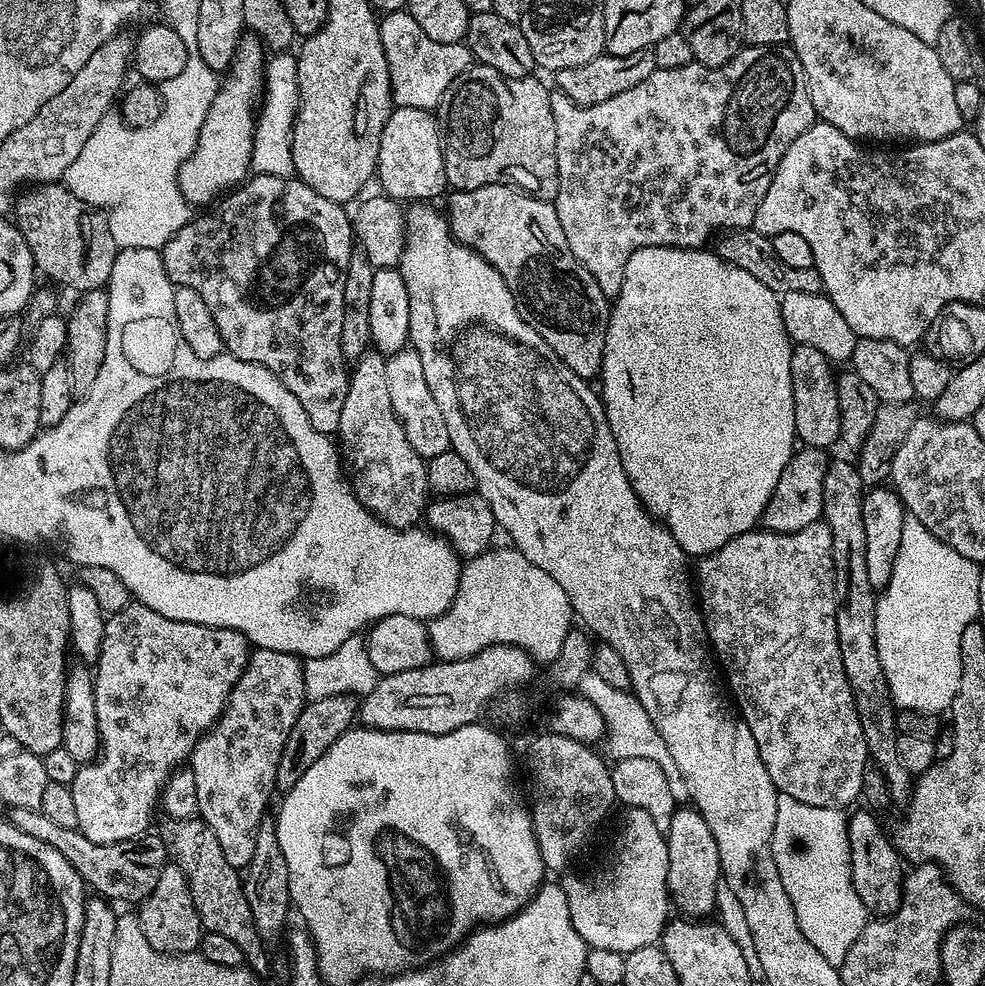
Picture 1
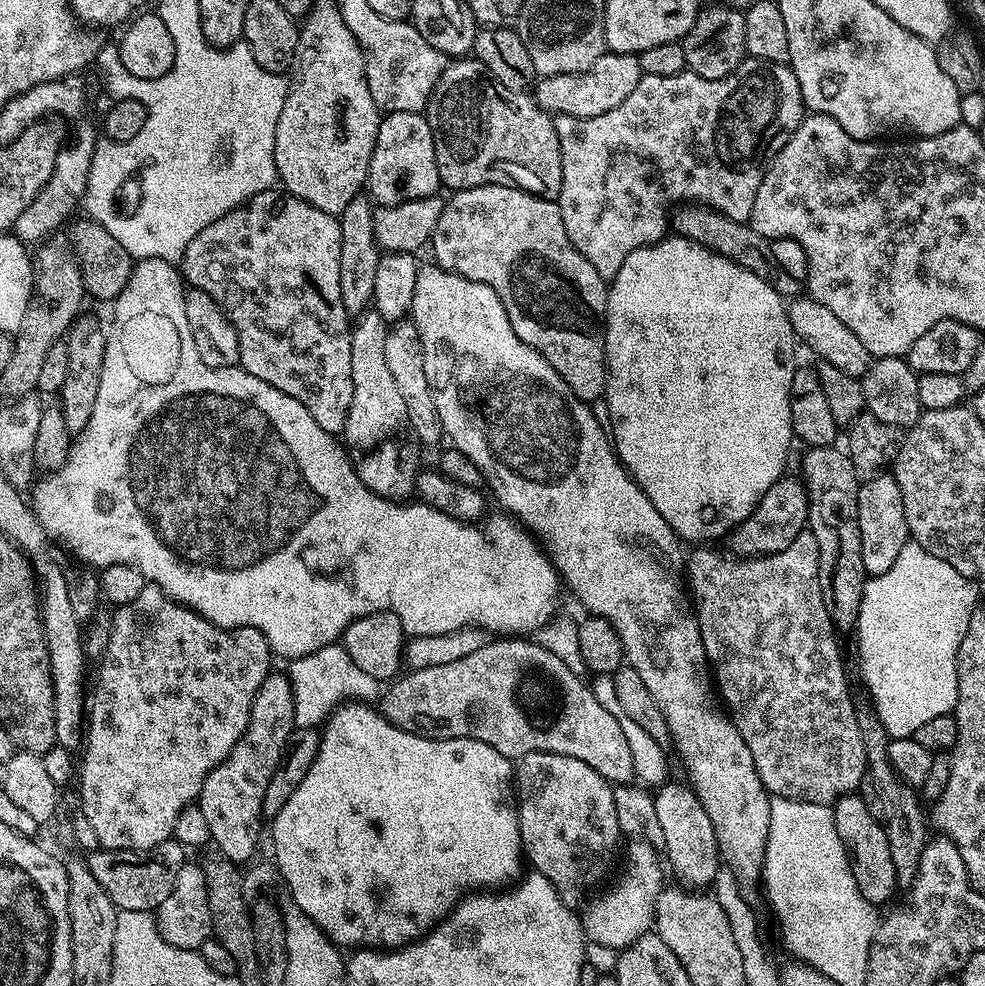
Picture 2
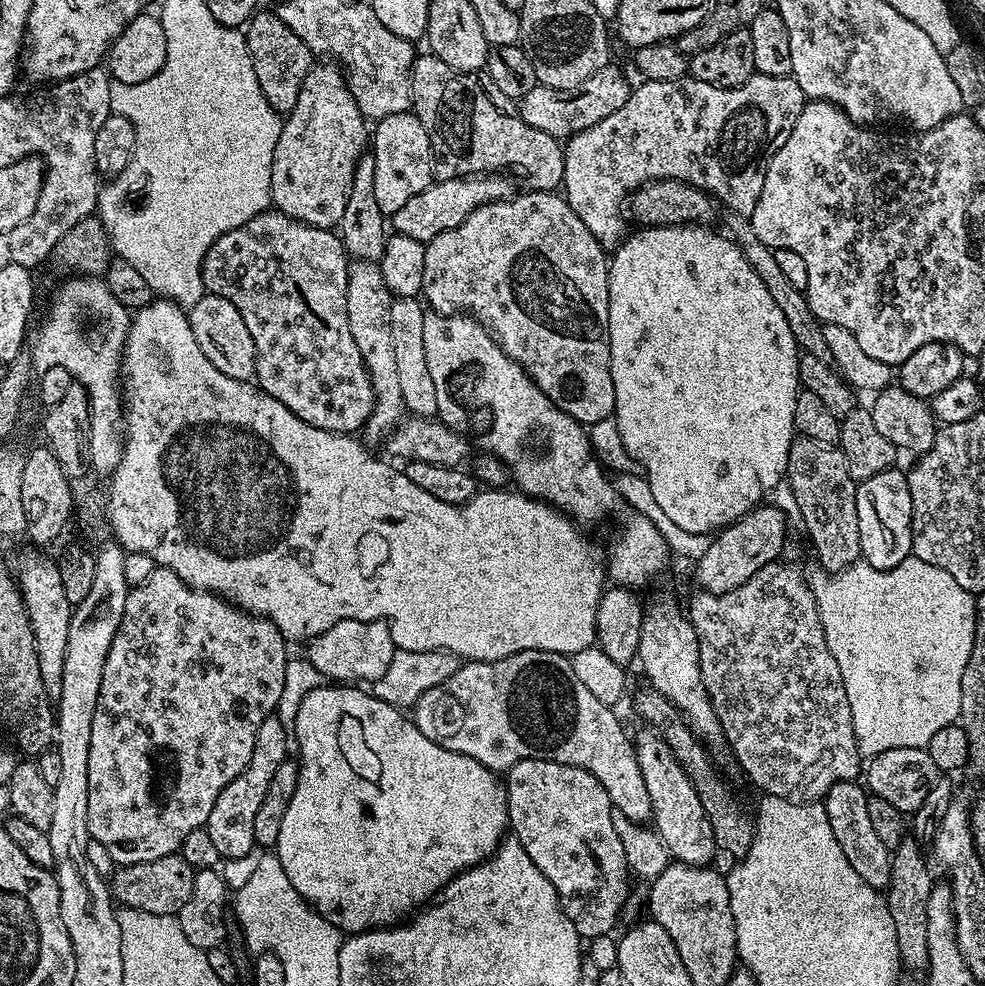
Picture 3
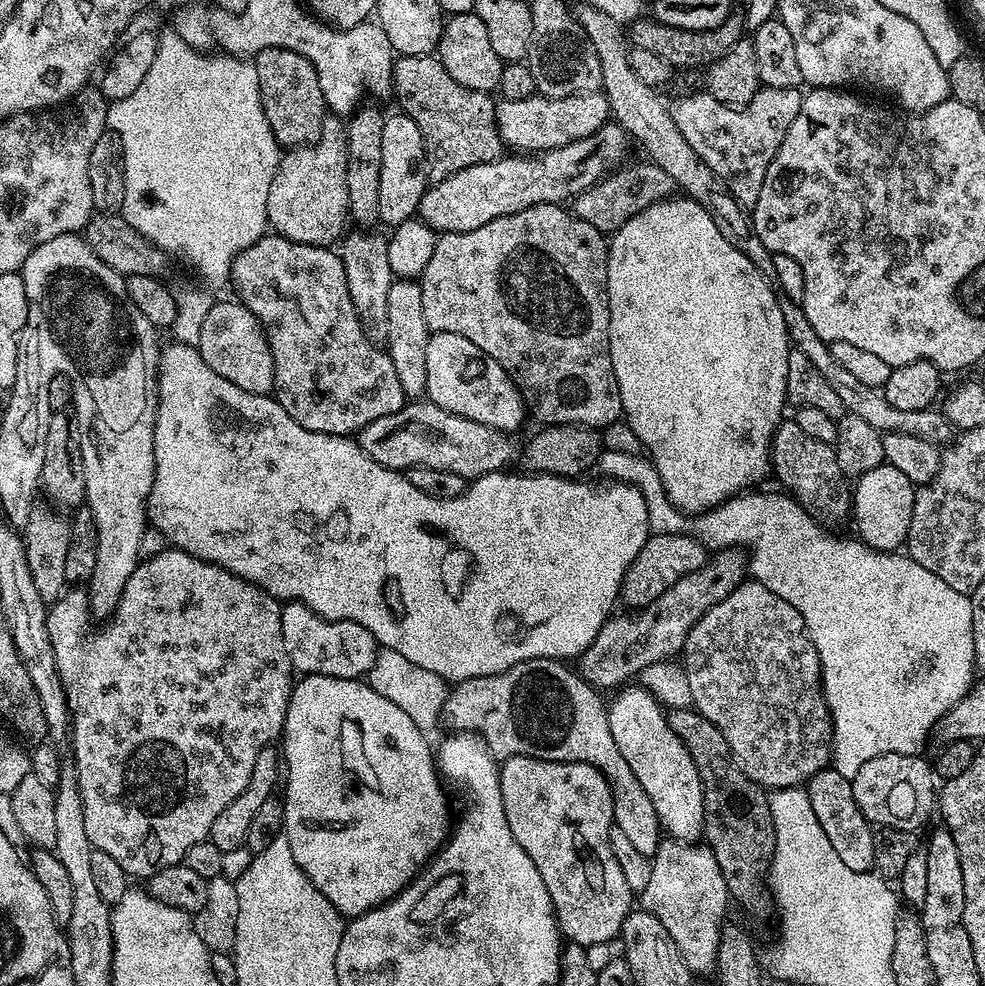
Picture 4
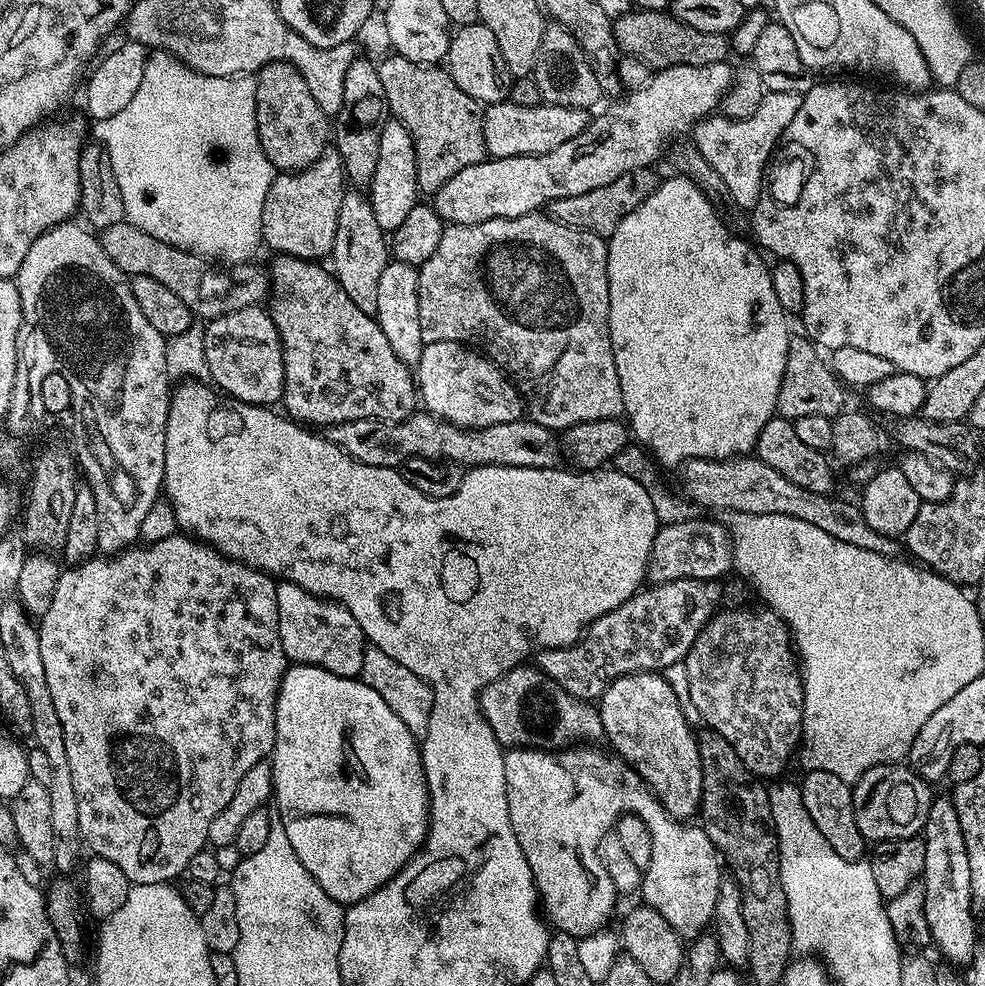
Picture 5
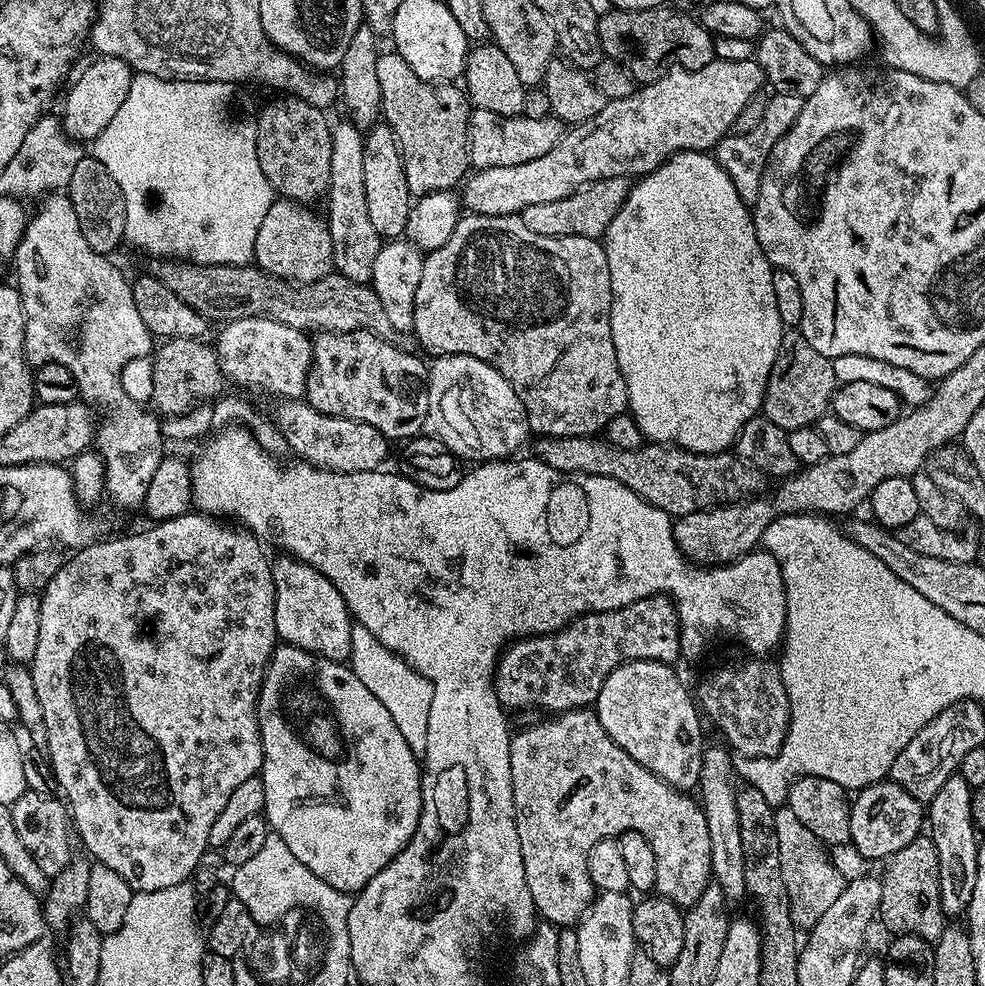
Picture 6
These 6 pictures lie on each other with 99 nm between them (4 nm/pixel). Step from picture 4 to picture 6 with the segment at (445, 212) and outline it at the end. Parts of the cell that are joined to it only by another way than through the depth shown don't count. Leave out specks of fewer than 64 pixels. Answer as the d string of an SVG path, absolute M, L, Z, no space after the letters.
M714 59L706 66L702 66L702 70L694 70L693 72L685 68L671 67L666 74L662 74L660 80L655 80L649 84L637 87L626 98L607 101L604 109L594 118L569 127L562 139L558 142L558 146L554 146L554 150L550 150L550 154L542 154L542 158L534 158L534 162L521 162L518 166L494 166L493 168L481 168L473 171L462 184L462 189L464 188L464 196L462 192L463 207L469 213L477 216L515 216L522 210L526 210L526 206L538 206L538 202L558 202L558 198L566 198L571 192L576 192L579 188L584 187L586 184L592 184L595 180L618 178L619 176L629 178L646 176L658 166L662 166L664 161L670 159L676 152L708 152L715 149L717 142L723 136L729 135L735 129L738 114L742 114L742 110L746 110L746 106L755 96L761 95L765 84L764 72L756 65L755 59L743 60L742 62L726 62L725 60Z

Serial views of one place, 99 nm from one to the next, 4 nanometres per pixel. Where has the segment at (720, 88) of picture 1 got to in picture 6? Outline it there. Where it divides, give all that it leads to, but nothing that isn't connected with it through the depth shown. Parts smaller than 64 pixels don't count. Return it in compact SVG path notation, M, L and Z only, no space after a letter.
M777 92L769 95L767 102L766 114L762 114L762 122L758 122L754 130L723 136L714 149L716 161L720 163L722 170L726 170L726 174L730 174L730 182L734 182L734 190L738 190L738 198L742 198L742 202L749 206L755 205L760 193L764 165L768 163L772 148L788 133L790 126L794 126L798 114L802 114L804 97Z

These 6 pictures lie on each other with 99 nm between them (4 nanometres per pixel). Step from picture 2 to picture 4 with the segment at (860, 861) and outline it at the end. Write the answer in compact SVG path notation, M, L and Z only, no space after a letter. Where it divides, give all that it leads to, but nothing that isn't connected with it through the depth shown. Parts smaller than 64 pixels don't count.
M834 767L823 768L821 772L815 772L806 782L806 791L810 798L810 806L814 810L814 814L818 817L818 826L822 826L822 830L826 830L826 838L830 838L830 846L834 846L834 850L838 854L838 858L842 858L845 866L850 866L850 870L855 872L870 872L876 867L876 838L874 835L873 825L868 823L868 819L862 814L862 810L858 810L858 802L854 802L854 790L852 789L852 781L849 777L838 774L838 770Z

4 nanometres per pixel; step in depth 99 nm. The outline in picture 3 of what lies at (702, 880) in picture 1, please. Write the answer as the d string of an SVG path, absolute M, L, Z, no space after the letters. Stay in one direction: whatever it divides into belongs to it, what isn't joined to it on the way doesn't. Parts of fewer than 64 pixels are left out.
M640 731L644 732L637 736L635 733L634 736L636 757L642 770L642 778L646 778L646 790L650 793L651 823L662 838L664 849L673 861L698 868L711 865L711 860L718 856L718 849L710 818L706 810L702 810L702 798L698 798L698 790L694 790L686 770L682 770L674 754L670 754L670 746L666 746L655 732Z

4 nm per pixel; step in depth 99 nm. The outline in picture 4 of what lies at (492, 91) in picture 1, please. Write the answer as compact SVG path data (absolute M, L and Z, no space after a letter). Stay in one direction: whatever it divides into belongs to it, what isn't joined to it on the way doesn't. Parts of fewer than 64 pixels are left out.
M435 55L400 56L392 66L392 92L400 103L399 111L403 115L414 118L414 126L422 130L424 143L424 163L428 166L428 178L432 184L450 178L458 170L466 170L466 166L485 164L491 160L499 160L506 145L500 139L496 125L497 101L487 91L468 89L456 82L440 65Z

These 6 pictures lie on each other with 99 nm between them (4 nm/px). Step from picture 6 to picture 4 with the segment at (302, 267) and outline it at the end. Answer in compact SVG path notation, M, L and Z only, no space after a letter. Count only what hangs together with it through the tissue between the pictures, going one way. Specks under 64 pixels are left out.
M325 119L324 127L320 129L320 137L314 143L305 144L303 148L285 151L279 157L274 182L270 182L270 194L266 198L266 214L271 231L277 236L284 236L294 242L332 246L345 235L344 220L349 219L346 190L346 138L339 119Z

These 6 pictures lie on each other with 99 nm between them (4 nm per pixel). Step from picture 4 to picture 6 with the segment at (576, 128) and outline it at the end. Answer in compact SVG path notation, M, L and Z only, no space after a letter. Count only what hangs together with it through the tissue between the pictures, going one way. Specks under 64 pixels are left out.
M473 107L468 117L468 159L473 169L493 168L494 166L518 166L521 162L534 162L542 154L550 154L554 146L564 136L566 125L553 115L542 118L499 116Z

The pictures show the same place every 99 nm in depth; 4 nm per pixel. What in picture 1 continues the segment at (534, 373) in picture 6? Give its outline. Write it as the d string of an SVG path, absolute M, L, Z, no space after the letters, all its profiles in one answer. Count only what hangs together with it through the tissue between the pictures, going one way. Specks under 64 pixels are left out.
M491 184L465 192L453 191L447 197L448 227L452 229L453 236L472 248L506 282L510 294L516 300L520 316L532 327L542 334L546 346L554 350L554 354L574 374L582 379L591 381L599 377L604 347L606 346L606 330L608 329L608 314L610 311L609 297L598 290L598 282L590 278L590 270L574 258L570 250L570 242L566 242L566 234L562 234L562 222L558 222L555 203L540 199L511 184Z

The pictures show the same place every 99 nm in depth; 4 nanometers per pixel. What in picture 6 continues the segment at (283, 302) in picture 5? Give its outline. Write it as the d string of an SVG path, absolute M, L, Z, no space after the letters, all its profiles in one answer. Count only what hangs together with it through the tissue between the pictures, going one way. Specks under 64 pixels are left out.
M321 332L312 340L312 368L308 372L308 381L304 387L304 396L308 404L314 406L314 410L318 410L322 414L330 414L331 416L341 416L342 418L350 418L358 422L366 422L370 426L374 426L374 430L378 430L387 436L389 441L403 442L411 440L414 436L419 436L425 431L428 424L428 369L427 363L423 364L416 356L411 356L408 352L403 352L400 348L392 345L391 339L378 336L375 332Z

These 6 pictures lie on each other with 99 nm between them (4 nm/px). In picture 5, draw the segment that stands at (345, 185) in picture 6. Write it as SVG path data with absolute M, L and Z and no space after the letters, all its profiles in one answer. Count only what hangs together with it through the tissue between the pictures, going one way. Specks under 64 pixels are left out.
M345 191L342 210L338 210L338 234L334 234L331 260L331 271L340 288L350 294L354 306L363 308L369 314L375 313L378 306L378 278L382 278L382 270L386 270L390 263L390 244L386 233L374 219L372 204L363 191Z

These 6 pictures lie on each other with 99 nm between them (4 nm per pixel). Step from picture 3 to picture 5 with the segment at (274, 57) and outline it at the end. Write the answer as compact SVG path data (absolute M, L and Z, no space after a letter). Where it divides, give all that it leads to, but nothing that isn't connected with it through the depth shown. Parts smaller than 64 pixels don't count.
M281 60L262 66L254 76L256 82L256 121L258 138L273 169L298 172L308 168L330 144L330 118L314 102L306 78L293 64Z

